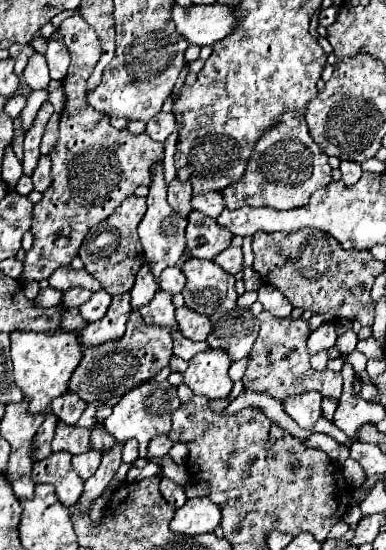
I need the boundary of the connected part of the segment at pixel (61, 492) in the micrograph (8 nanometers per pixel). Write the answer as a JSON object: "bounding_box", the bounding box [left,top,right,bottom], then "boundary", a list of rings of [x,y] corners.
{"bounding_box":[33,452,83,508],"boundary":[[[53,452],[45,460],[33,464],[33,484],[49,482],[55,486],[55,494],[63,506],[71,508],[83,492],[83,480],[71,466],[69,452]]]}

